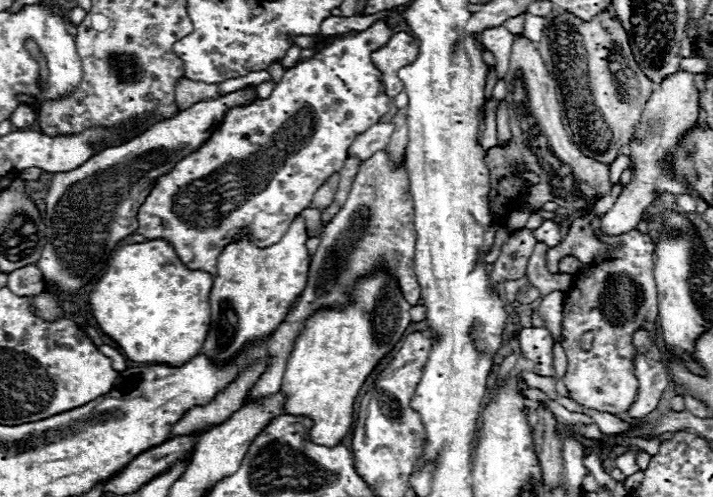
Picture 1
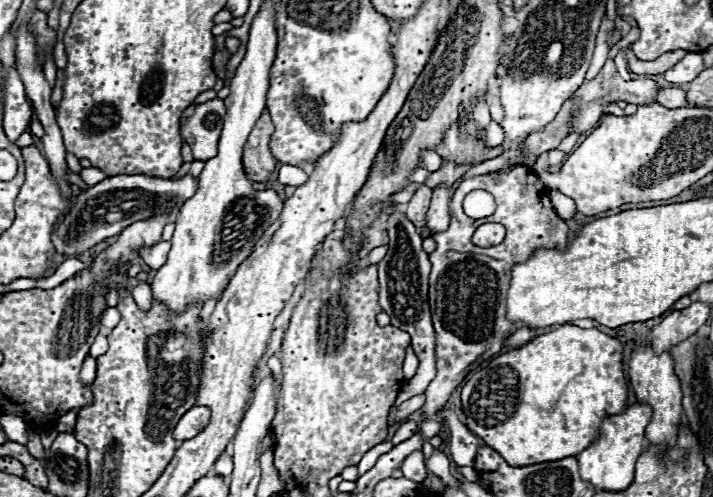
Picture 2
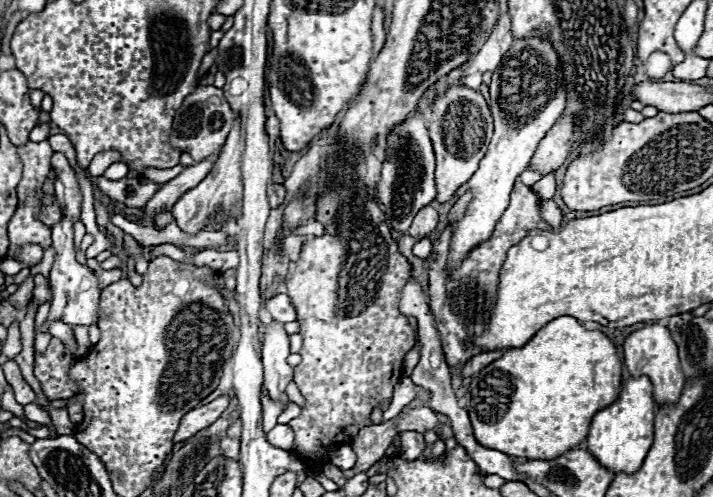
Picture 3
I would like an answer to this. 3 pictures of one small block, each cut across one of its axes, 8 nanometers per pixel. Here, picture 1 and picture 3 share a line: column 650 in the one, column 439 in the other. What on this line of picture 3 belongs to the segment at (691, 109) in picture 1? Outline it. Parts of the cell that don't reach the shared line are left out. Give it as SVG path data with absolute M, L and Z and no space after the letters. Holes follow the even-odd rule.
M452 86L432 100L426 126L436 152L436 200L442 204L450 200L454 192L476 172L476 166L486 154L492 138L492 116L480 92L468 86Z

